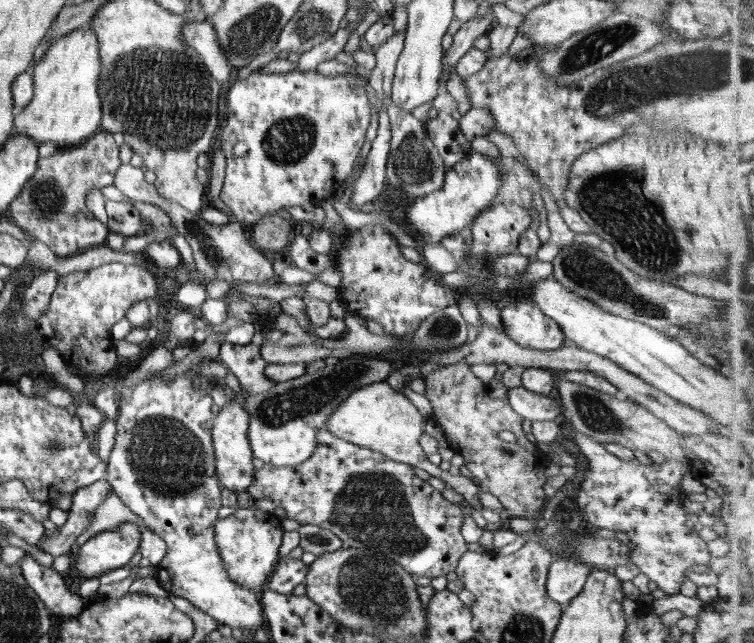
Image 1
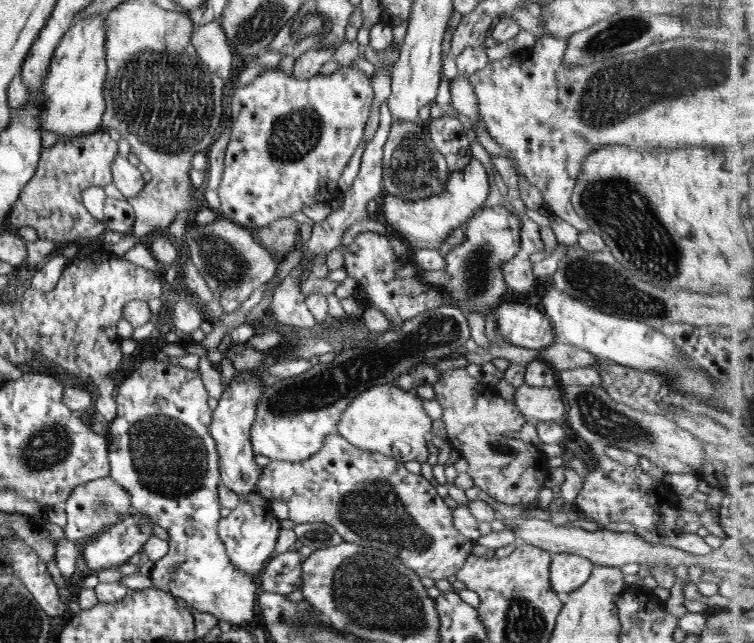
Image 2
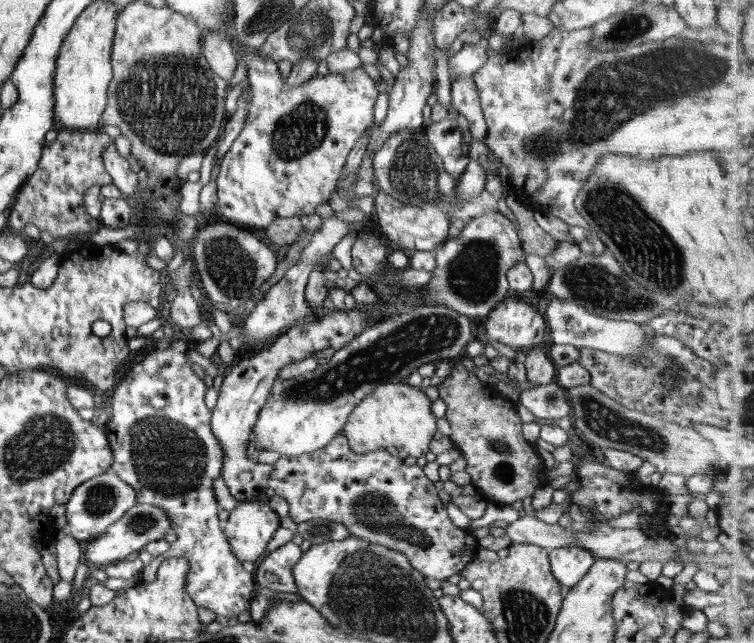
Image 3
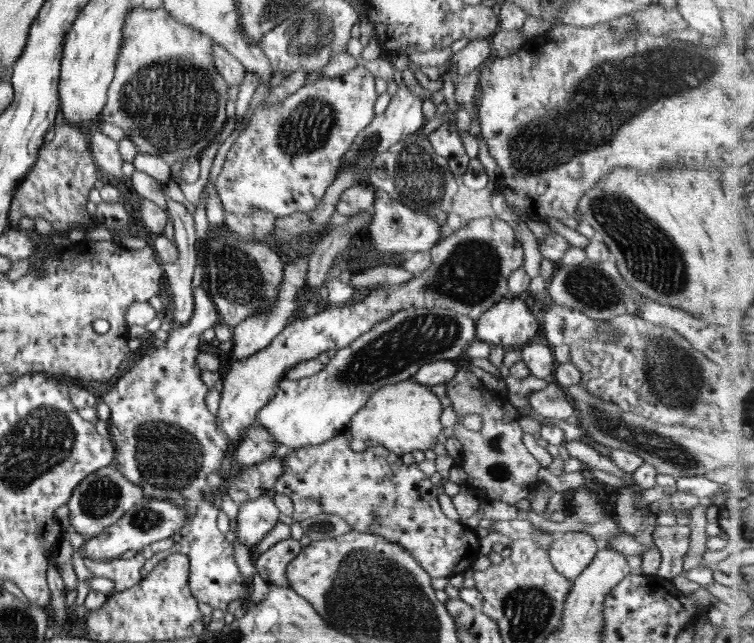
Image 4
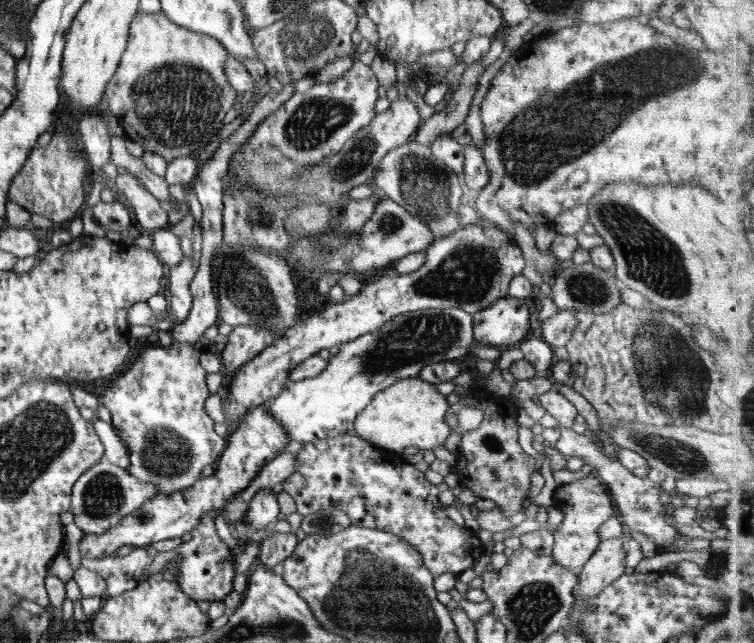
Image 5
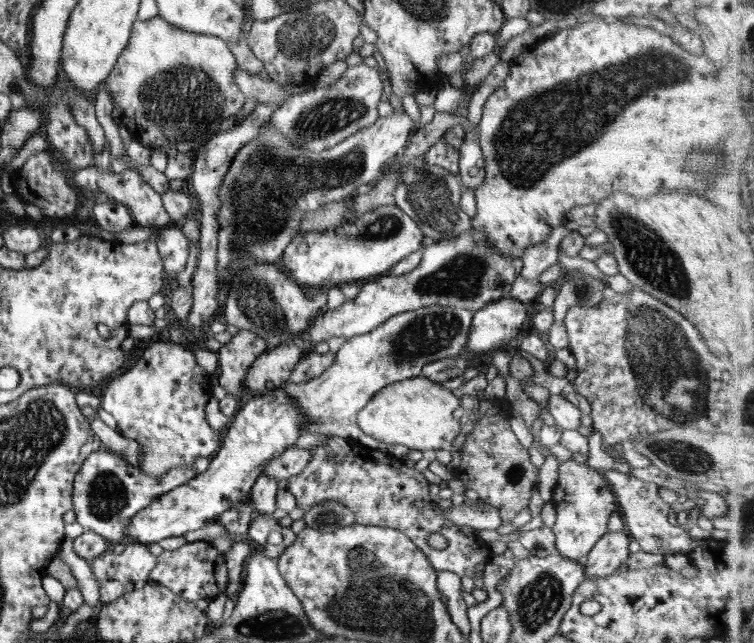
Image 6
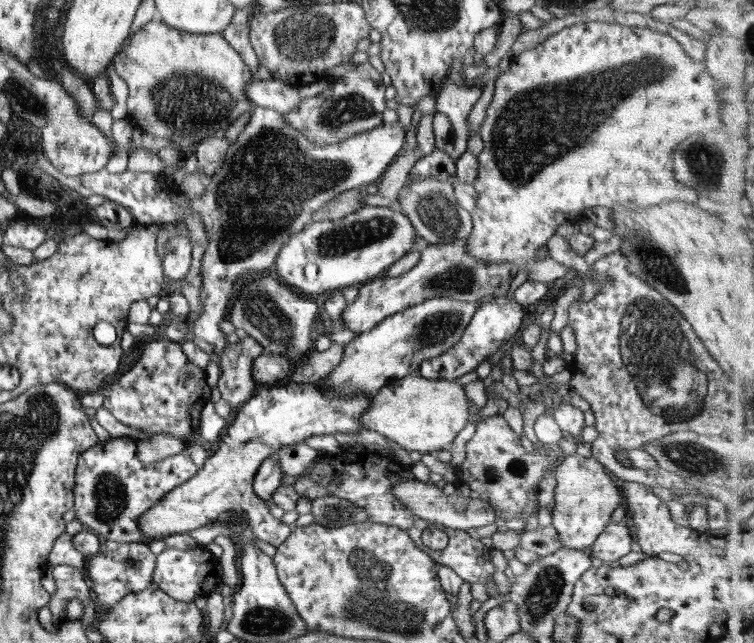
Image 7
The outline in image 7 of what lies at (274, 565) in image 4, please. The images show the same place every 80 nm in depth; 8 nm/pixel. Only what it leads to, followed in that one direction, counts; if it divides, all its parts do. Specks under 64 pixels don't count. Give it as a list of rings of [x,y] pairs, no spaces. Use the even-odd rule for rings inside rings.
[[[291,381],[277,386],[257,386],[252,399],[244,403],[223,430],[220,442],[209,454],[204,466],[140,517],[142,536],[151,541],[163,540],[218,521],[231,509],[241,509],[246,512],[246,522],[254,536],[278,549],[282,542],[290,538],[293,526],[275,518],[266,503],[253,491],[253,478],[263,460],[270,454],[278,453],[282,446],[304,443],[310,436],[350,433],[367,428],[361,416],[370,407],[368,398],[342,398],[336,392],[320,390],[320,387],[315,383]]]

